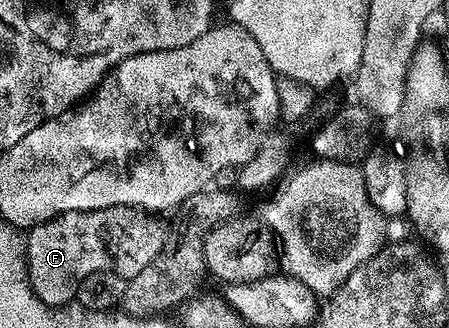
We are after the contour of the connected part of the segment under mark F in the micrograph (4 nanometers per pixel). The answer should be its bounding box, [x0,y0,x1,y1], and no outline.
[26,208,164,304]

